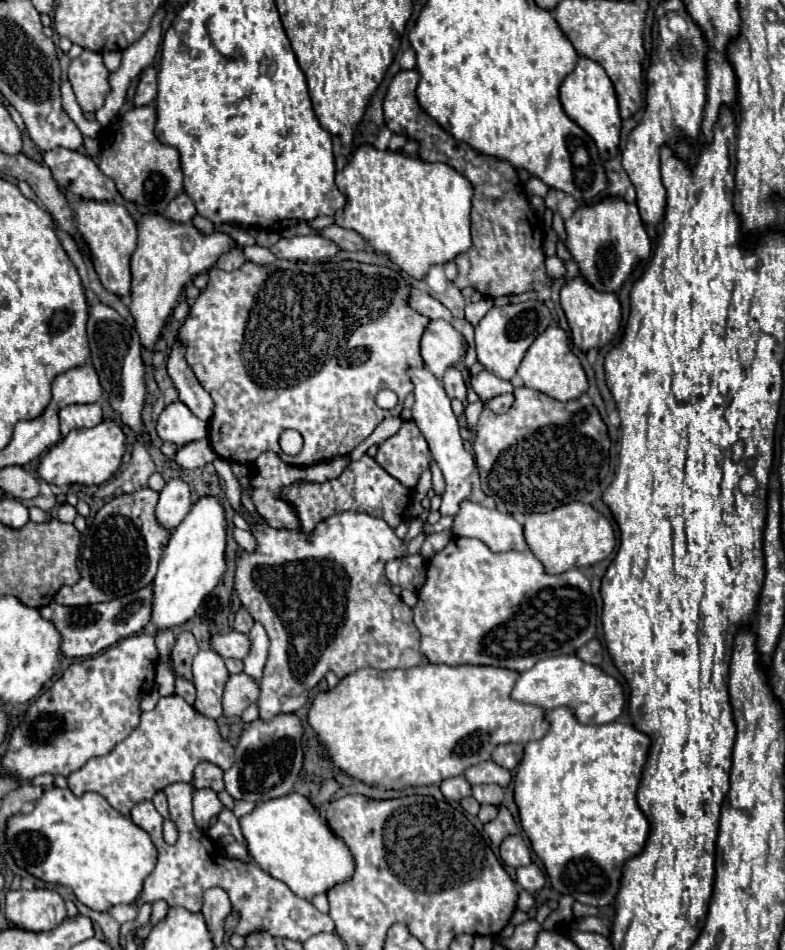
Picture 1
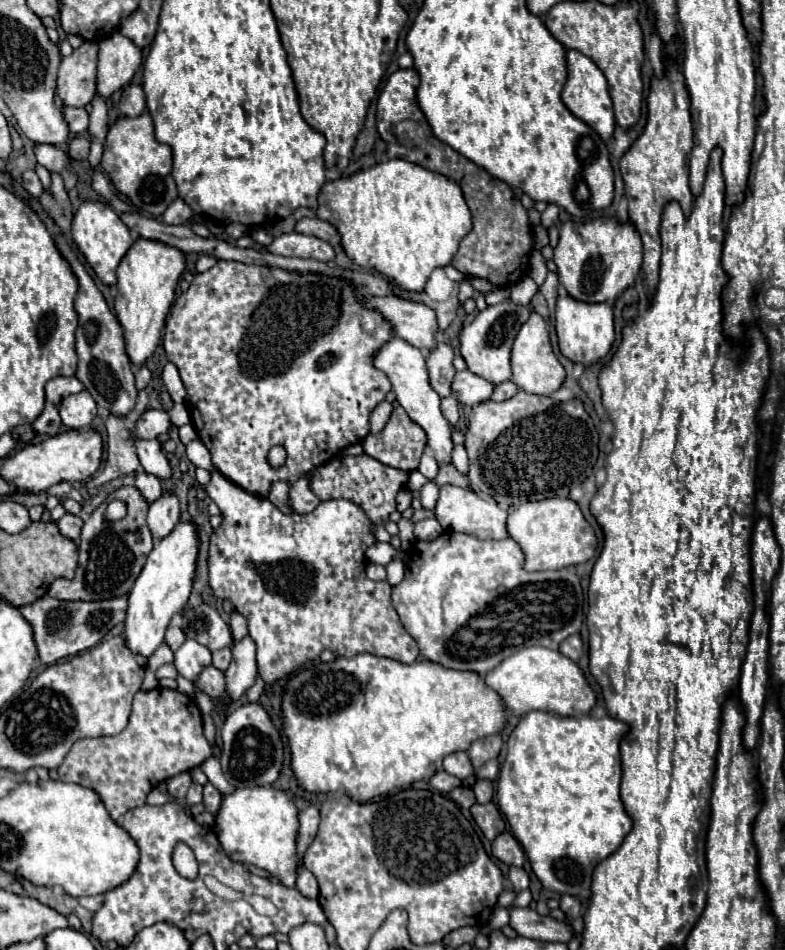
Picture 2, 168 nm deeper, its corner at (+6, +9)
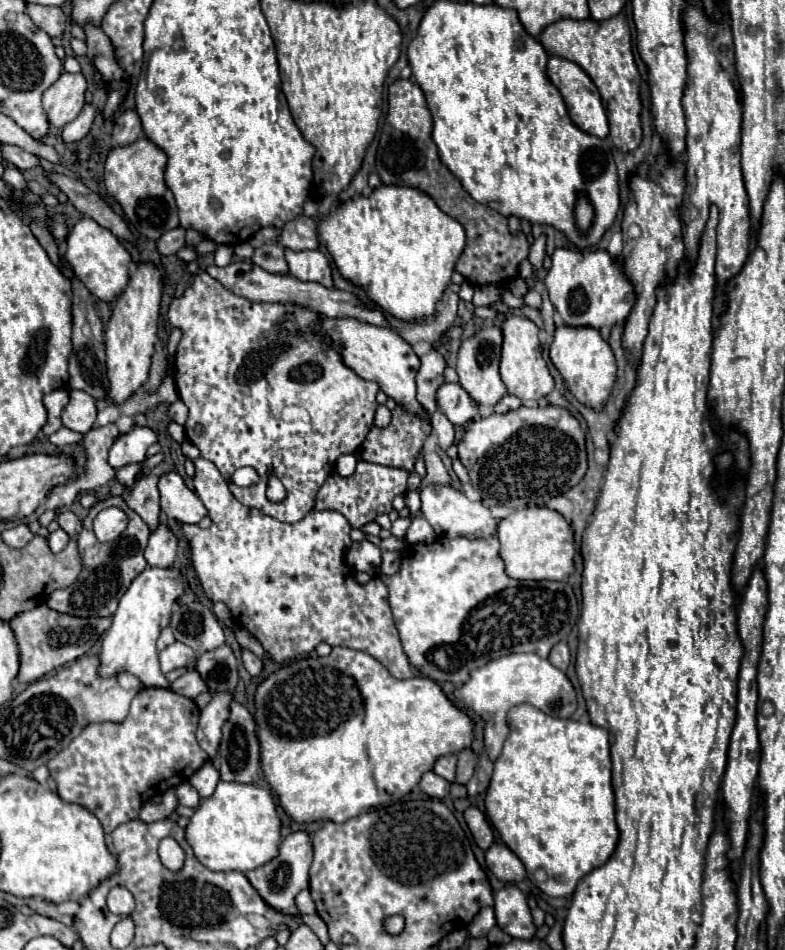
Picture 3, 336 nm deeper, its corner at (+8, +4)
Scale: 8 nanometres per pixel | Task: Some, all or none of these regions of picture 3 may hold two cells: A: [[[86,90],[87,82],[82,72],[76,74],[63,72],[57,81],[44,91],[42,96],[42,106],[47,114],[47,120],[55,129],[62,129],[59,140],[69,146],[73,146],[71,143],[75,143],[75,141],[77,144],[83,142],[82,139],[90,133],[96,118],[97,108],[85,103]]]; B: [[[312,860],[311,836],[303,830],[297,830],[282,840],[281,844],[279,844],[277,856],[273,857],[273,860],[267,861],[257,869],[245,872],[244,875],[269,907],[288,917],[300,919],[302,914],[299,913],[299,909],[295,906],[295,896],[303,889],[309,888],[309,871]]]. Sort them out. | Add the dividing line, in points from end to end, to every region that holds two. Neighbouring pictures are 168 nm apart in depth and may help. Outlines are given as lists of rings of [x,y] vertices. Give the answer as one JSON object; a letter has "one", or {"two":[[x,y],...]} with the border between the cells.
{"A":{"two":[[85,103],[78,114],[61,128]]},"B":"one"}

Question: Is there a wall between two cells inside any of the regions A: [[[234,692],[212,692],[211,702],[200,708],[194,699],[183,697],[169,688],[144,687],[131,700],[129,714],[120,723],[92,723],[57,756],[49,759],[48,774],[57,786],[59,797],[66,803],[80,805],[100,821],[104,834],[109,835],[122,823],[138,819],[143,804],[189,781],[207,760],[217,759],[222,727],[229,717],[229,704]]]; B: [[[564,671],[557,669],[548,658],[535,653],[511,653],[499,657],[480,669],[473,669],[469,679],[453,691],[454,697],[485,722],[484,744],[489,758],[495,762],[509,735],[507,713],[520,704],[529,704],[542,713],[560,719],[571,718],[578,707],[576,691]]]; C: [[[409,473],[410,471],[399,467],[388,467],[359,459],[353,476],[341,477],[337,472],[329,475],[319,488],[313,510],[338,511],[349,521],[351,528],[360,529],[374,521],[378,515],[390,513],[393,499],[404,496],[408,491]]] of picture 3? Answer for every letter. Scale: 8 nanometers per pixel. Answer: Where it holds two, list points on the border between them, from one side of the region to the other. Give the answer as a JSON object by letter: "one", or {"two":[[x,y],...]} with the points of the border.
{"A":{"two":[[200,708],[195,737],[208,759]]},"B":"one","C":"one"}

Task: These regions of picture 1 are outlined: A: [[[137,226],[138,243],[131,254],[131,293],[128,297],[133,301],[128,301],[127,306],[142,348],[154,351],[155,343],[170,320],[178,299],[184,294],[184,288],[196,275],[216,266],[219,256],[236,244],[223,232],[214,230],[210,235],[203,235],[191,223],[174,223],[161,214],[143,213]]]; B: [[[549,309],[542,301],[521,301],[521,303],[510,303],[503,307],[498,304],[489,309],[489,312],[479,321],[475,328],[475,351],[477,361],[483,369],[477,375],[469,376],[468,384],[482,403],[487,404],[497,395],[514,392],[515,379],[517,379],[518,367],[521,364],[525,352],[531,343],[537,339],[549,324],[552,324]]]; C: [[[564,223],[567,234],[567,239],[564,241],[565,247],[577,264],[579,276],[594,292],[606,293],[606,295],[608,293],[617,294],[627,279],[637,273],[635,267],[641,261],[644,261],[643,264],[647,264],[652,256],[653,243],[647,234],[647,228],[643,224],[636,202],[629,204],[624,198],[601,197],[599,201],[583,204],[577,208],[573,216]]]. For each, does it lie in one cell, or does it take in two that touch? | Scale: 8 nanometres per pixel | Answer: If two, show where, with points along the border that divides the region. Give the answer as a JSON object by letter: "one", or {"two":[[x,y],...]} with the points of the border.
{"A":"one","B":{"two":[[484,369],[495,376],[512,382]]},"C":"one"}

